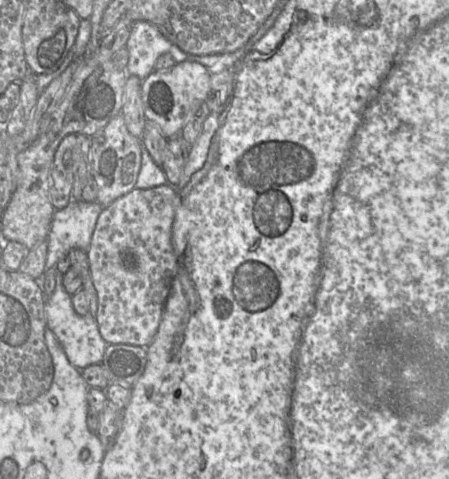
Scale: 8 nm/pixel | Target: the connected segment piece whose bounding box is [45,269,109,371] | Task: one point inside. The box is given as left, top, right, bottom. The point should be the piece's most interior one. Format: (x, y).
(79, 336)

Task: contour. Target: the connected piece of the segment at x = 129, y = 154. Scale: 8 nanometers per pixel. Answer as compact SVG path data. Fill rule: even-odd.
M122 114L112 118L100 132L91 137L92 176L97 184L97 202L103 207L135 188L141 167L142 145L142 139L128 131Z

